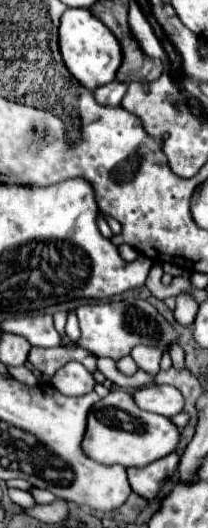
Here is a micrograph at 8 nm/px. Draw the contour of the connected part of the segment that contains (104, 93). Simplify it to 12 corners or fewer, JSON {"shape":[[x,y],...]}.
{"shape":[[114,80],[96,88],[100,104],[120,106],[128,90],[126,82]]}

